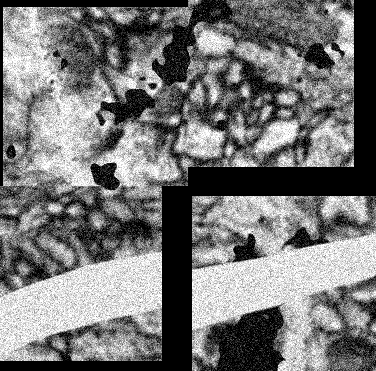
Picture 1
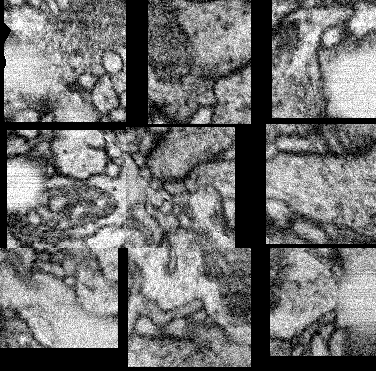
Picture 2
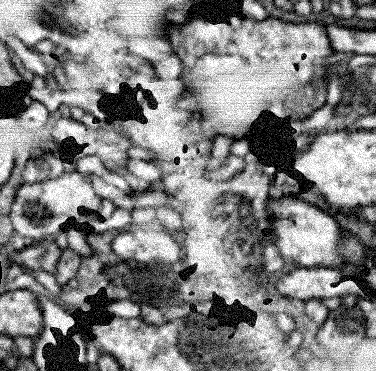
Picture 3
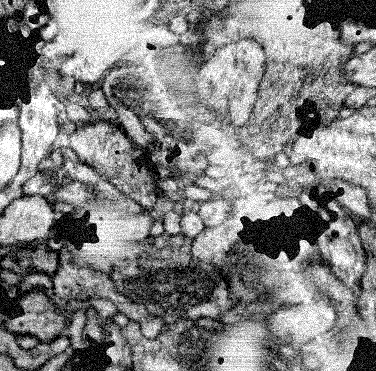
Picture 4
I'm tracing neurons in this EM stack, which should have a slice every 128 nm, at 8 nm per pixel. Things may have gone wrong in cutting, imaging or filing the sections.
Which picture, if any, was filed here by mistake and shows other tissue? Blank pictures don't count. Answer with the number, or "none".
none

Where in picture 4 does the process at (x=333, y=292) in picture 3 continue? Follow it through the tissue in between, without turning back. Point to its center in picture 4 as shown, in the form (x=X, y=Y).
(x=291, y=326)

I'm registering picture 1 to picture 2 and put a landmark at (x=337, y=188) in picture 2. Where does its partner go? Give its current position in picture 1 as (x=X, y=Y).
(x=136, y=153)

